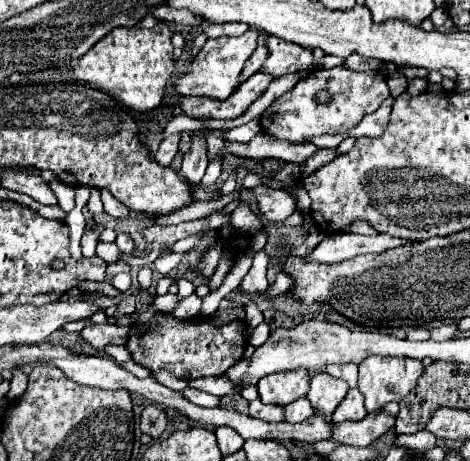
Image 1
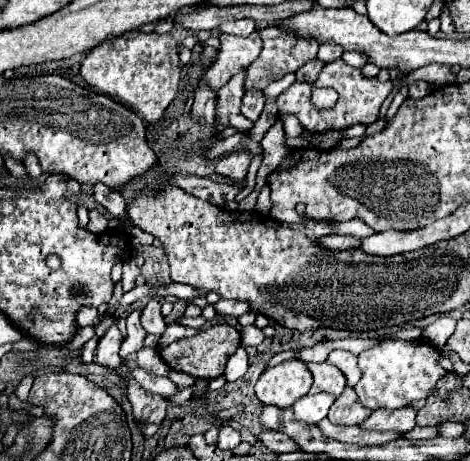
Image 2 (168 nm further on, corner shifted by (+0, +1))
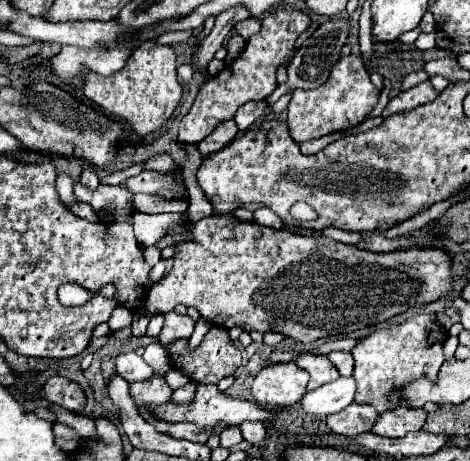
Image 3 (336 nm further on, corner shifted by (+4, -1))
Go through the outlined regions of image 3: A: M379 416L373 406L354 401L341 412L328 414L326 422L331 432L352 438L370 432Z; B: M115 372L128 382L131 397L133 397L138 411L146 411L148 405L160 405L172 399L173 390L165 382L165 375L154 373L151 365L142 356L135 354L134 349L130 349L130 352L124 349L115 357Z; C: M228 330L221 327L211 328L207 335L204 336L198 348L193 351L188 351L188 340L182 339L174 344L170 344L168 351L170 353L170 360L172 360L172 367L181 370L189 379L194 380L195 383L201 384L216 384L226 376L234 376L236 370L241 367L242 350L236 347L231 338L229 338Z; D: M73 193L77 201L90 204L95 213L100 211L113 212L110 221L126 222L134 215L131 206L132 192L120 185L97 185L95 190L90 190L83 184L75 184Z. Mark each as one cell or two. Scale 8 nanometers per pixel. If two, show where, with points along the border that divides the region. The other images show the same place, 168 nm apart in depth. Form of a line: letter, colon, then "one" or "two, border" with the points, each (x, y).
A: one
B: two, border (154, 373), (146, 380), (130, 381), (128, 383)
C: one
D: one

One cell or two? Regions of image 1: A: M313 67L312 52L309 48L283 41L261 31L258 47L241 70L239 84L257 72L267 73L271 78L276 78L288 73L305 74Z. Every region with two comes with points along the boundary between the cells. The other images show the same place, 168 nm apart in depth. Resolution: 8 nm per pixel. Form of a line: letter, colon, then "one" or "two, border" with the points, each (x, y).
A: two, border (267, 34), (264, 38), (267, 55), (259, 68), (260, 71)

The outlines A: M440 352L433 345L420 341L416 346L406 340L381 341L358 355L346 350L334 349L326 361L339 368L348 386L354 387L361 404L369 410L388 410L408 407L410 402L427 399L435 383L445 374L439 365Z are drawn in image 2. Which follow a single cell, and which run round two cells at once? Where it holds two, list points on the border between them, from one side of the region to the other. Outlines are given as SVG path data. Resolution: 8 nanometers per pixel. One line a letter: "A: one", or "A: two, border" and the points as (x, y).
A: two, border (358, 355), (357, 366), (360, 373), (354, 387)

